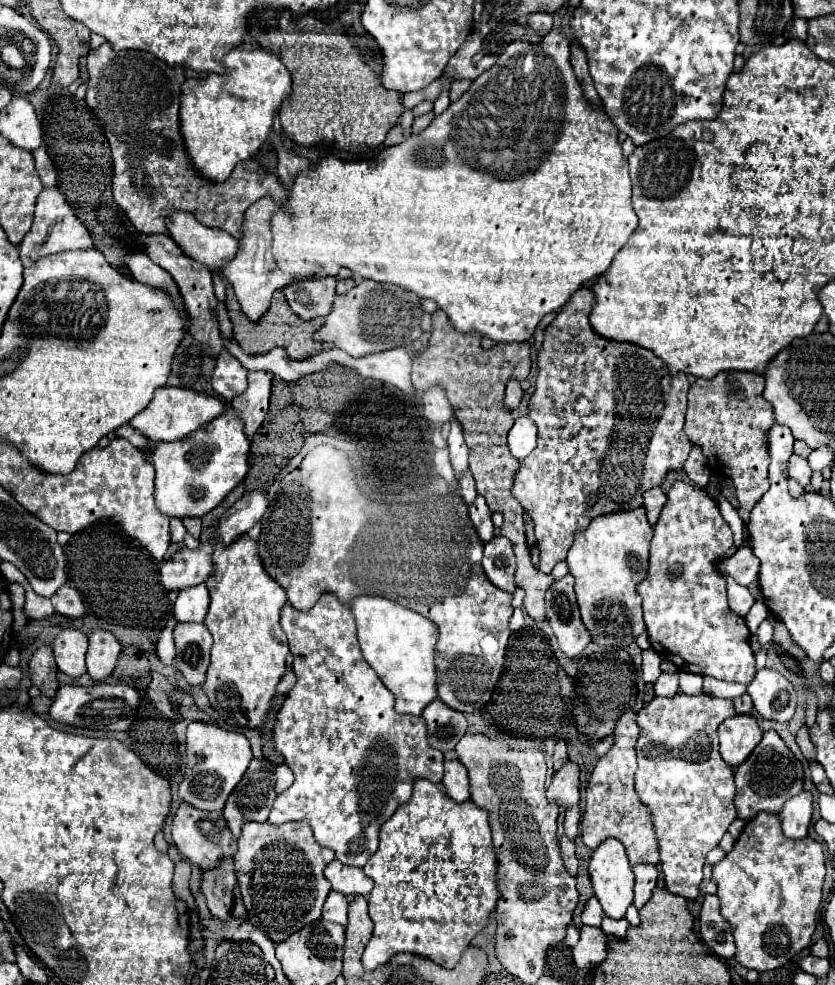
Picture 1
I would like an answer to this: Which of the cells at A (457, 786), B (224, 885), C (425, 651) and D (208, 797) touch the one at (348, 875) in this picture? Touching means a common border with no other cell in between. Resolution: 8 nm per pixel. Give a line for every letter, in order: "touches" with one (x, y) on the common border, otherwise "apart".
A: apart
B: apart
C: apart
D: apart

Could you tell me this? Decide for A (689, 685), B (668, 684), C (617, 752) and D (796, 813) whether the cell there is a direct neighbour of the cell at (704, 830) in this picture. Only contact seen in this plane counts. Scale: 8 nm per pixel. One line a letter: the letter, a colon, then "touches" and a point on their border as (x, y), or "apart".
A: touches (690, 695)
B: touches (667, 697)
C: touches (636, 794)
D: apart

